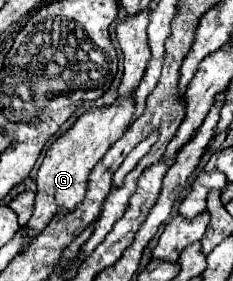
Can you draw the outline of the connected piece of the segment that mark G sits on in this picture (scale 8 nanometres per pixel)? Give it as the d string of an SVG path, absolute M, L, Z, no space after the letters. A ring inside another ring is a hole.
M115 100L115 104L109 108L89 110L85 116L81 116L71 126L71 130L67 134L63 134L57 142L51 144L51 148L47 150L47 156L37 172L37 178L35 178L39 190L37 190L37 198L35 198L33 216L21 228L21 234L23 234L21 252L25 252L29 248L29 244L35 240L35 236L41 234L59 212L73 212L73 208L85 198L89 172L105 156L105 152L113 146L113 142L125 134L125 130L131 124L133 110L135 110L133 100Z

